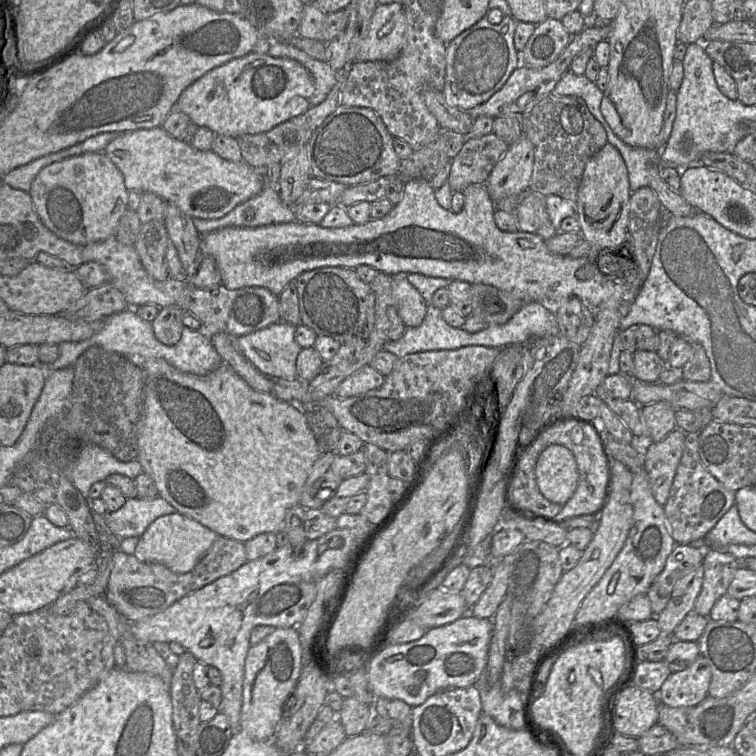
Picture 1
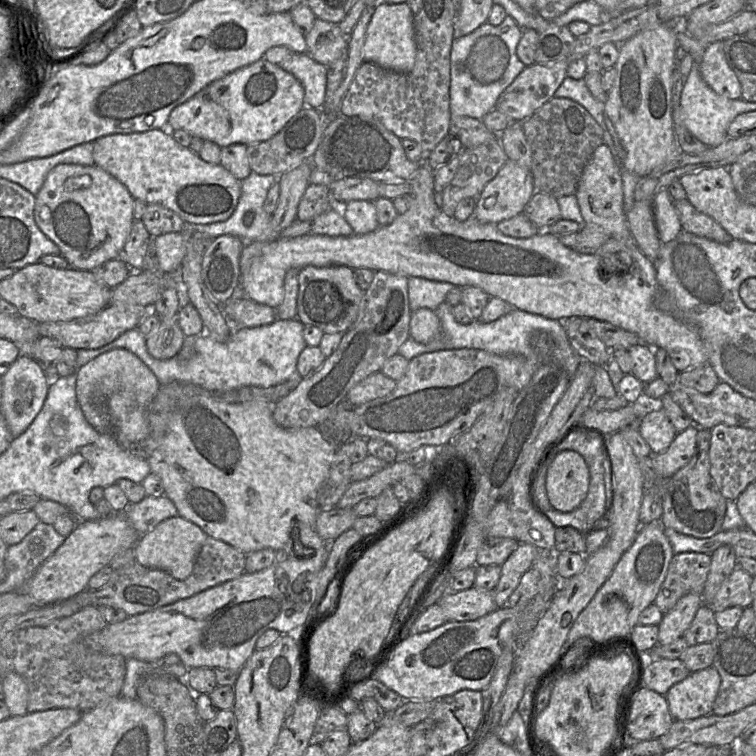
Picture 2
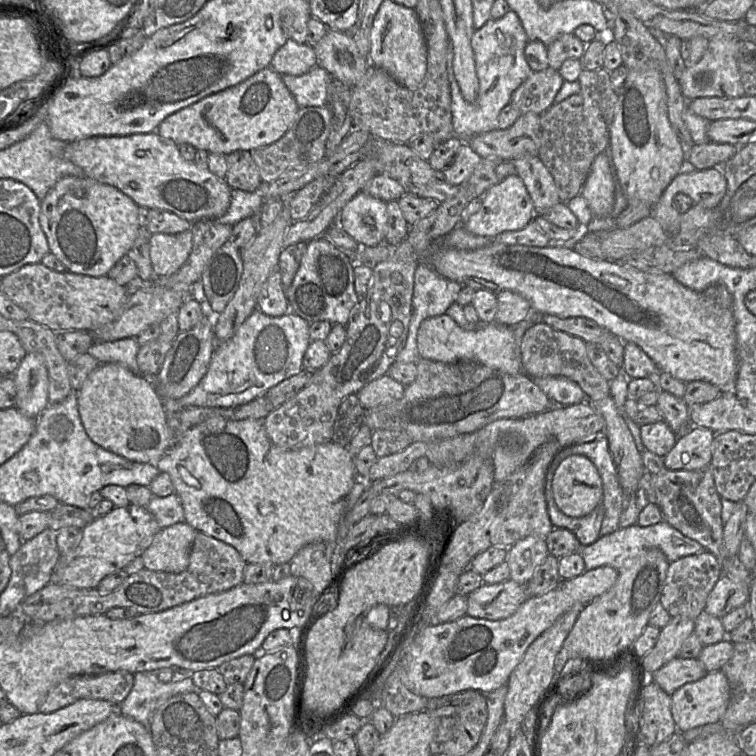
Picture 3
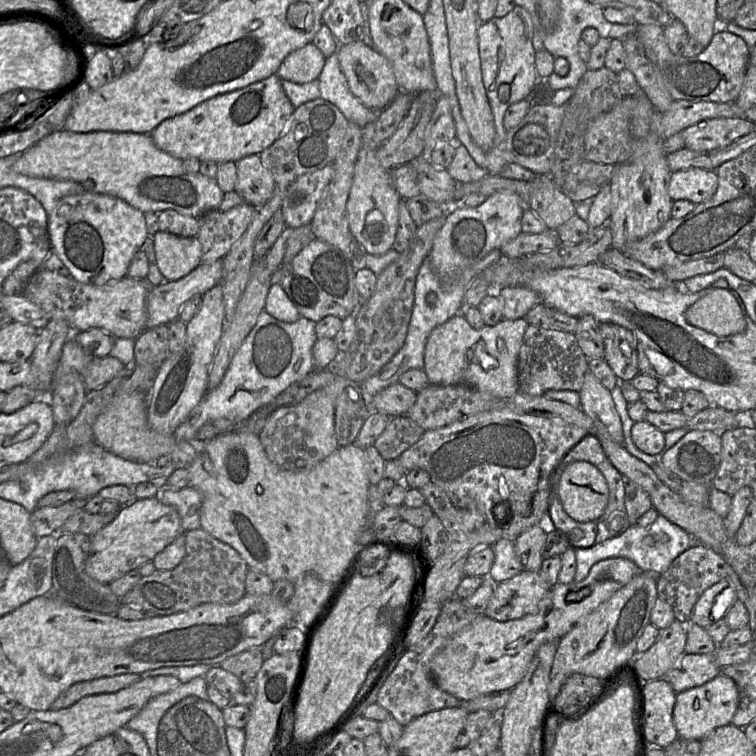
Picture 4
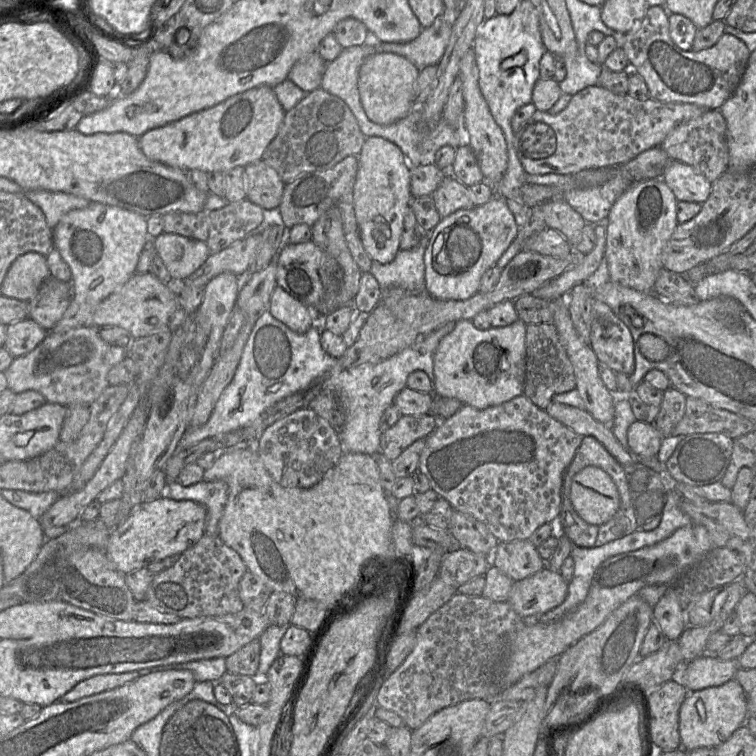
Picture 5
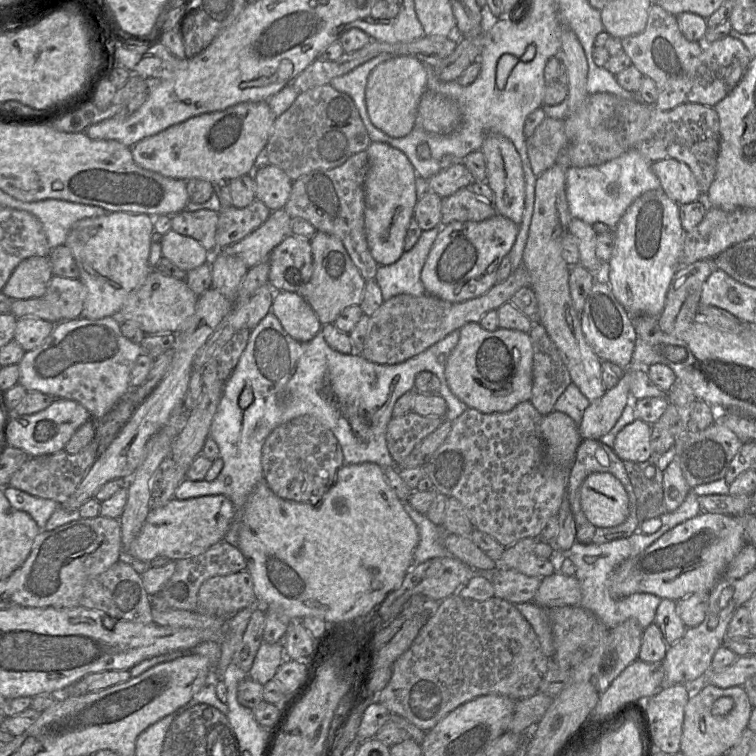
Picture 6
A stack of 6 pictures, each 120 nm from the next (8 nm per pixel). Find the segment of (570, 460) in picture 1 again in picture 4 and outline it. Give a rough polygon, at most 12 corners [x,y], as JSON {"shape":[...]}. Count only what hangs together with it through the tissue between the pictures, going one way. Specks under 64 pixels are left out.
{"shape":[[570,463],[558,483],[564,511],[598,521],[609,498],[601,471]]}

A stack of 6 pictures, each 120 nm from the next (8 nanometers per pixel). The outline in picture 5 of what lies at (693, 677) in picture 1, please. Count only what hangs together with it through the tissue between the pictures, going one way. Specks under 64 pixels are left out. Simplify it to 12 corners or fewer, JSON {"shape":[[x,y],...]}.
{"shape":[[732,679],[679,709],[683,749],[716,748],[747,721]]}

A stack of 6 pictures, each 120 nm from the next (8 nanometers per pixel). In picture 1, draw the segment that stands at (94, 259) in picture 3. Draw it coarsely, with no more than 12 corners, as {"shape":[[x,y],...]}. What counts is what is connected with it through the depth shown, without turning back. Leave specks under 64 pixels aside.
{"shape":[[104,152],[44,167],[29,194],[77,245],[116,237],[129,209]]}

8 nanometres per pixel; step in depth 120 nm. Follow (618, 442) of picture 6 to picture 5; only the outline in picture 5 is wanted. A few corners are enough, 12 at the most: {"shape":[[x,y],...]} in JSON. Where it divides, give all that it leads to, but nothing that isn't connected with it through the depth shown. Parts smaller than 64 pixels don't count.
{"shape":[[638,420],[627,431],[629,449],[657,456],[663,439],[654,424]]}

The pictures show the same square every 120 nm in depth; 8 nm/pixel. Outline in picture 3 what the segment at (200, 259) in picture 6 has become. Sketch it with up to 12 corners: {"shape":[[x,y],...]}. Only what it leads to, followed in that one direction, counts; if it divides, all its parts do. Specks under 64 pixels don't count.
{"shape":[[190,230],[153,234],[156,277],[176,273],[193,247]]}

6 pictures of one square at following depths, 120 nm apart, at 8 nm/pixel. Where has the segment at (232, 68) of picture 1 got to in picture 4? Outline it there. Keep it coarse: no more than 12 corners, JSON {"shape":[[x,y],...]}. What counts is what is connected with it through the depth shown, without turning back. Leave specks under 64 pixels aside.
{"shape":[[277,74],[150,134],[180,160],[259,155],[294,106]]}

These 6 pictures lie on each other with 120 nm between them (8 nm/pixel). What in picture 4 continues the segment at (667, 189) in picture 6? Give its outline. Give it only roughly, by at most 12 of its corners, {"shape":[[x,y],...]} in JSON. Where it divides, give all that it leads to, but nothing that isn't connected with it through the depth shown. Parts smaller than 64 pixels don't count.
{"shape":[[689,168],[672,172],[673,202],[697,205],[717,187],[716,171]]}

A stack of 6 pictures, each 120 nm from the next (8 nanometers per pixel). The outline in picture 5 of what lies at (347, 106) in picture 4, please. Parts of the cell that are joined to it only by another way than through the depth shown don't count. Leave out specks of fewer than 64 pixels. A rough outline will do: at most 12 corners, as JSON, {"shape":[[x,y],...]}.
{"shape":[[374,41],[343,49],[326,64],[321,88],[349,106],[366,137],[398,131],[372,122],[358,89]]}

